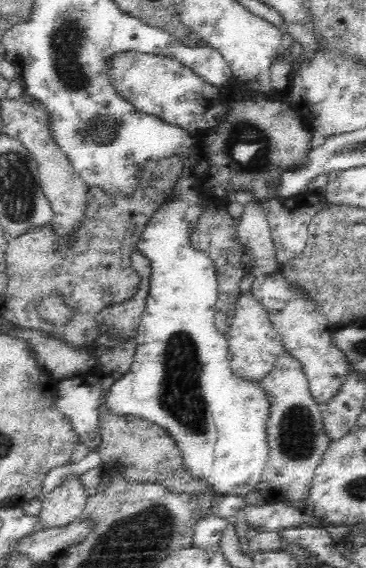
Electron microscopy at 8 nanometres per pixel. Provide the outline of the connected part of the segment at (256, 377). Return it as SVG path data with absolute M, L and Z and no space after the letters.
M250 293L240 294L233 321L224 335L229 347L227 359L232 374L248 382L260 382L274 368L278 355L284 351L282 340L266 309Z

